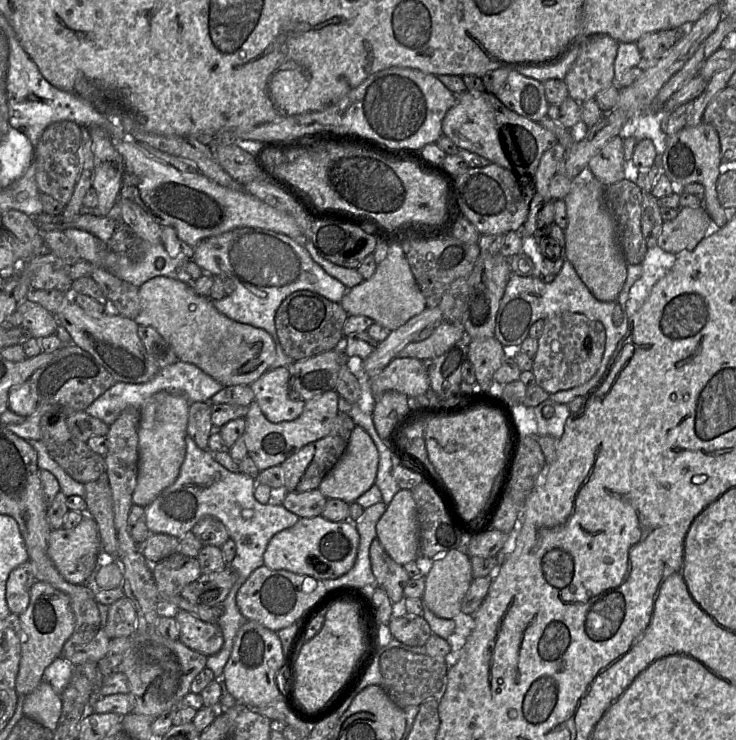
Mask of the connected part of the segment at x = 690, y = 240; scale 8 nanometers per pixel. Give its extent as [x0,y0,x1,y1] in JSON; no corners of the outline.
[657,205,712,254]

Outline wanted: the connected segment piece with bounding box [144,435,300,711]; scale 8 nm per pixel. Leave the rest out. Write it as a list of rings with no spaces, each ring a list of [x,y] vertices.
[[[188,435],[185,436],[185,444],[185,458],[177,479],[144,507],[145,522],[150,533],[164,533],[180,539],[191,531],[200,519],[212,516],[225,525],[229,537],[235,542],[236,554],[229,565],[236,573],[236,581],[223,601],[225,611],[219,618],[218,625],[223,635],[223,646],[218,653],[207,656],[206,663],[206,667],[213,671],[215,680],[222,684],[219,703],[225,711],[225,708],[236,705],[236,701],[227,692],[222,681],[223,670],[230,657],[234,639],[247,621],[237,606],[237,593],[251,573],[264,565],[263,554],[271,538],[276,533],[294,526],[300,517],[288,511],[282,504],[261,504],[254,497],[257,484],[254,478],[242,472],[230,472],[211,457],[209,450],[199,448]]]

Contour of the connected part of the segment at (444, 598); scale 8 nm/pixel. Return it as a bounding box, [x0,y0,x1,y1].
[422,548,472,619]

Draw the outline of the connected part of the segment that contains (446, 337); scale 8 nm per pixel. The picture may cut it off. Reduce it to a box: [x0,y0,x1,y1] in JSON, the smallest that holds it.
[397,322,466,361]

